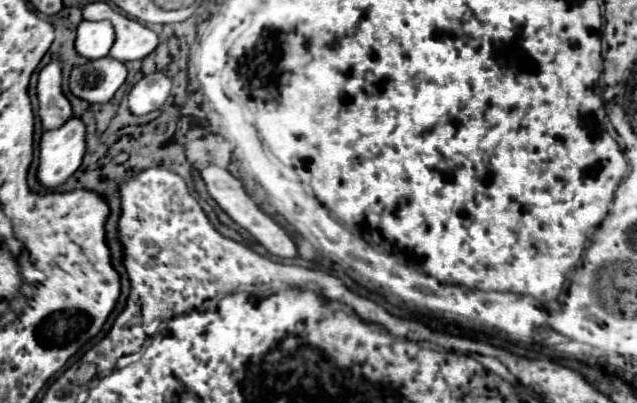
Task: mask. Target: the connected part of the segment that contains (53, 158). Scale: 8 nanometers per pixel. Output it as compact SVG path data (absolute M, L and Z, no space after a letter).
M71 117L59 129L45 131L41 137L41 155L37 177L47 189L57 189L81 165L85 155L85 123Z

